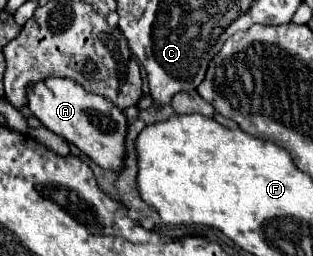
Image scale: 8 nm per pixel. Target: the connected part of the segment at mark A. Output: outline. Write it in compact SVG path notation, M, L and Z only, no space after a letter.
M47 78L29 86L27 108L47 130L65 138L69 144L75 144L101 168L121 170L125 154L123 142L127 134L127 118L117 106L113 106L113 102L105 100L99 94L83 90L79 84L67 78Z

